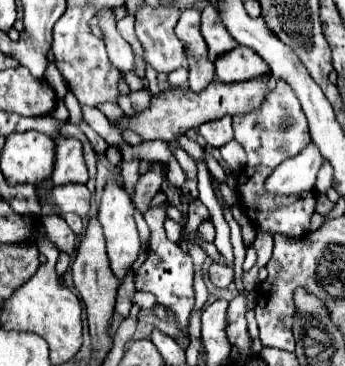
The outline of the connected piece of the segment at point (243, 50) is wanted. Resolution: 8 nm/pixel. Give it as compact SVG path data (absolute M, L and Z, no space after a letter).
M238 46L222 54L222 58L214 60L214 66L220 82L242 82L268 72L266 62L262 62L262 58L258 58L258 54L246 46Z

